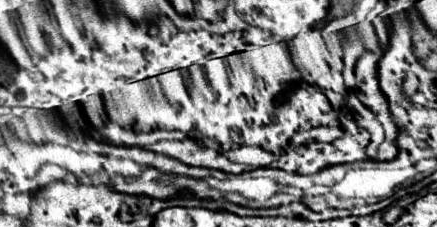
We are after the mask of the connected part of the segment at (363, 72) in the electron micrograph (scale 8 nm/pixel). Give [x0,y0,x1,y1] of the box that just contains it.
[354,51,398,161]

